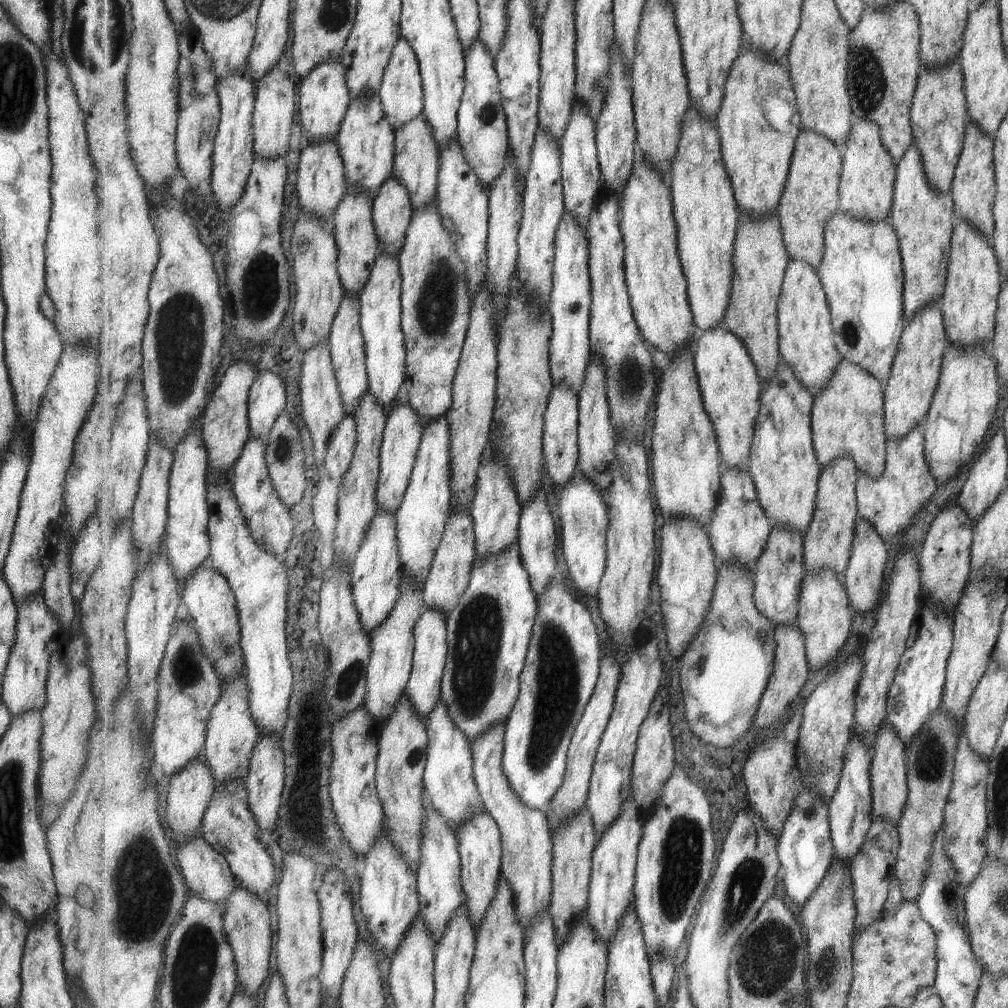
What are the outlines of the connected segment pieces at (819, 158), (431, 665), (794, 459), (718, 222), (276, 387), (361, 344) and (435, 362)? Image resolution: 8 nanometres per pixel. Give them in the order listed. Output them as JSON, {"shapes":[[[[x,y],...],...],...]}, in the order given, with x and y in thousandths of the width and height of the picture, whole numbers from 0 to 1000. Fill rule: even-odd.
{"shapes":[[[[797,130],[789,146],[780,188],[771,213],[785,259],[799,259],[812,267],[819,250],[819,222],[833,208],[836,150],[819,135]]],[[[422,602],[411,621],[413,635],[411,665],[403,683],[403,692],[407,694],[407,697],[423,718],[428,711],[428,707],[433,704],[438,694],[438,675],[444,652],[444,621],[442,615],[443,610],[440,610],[437,605]]],[[[778,356],[772,373],[765,380],[757,381],[757,385],[756,407],[753,408],[742,466],[767,522],[797,530],[802,527],[812,504],[812,478],[816,465],[808,443],[806,412],[809,393],[796,382]]],[[[686,106],[679,120],[677,139],[671,157],[666,161],[664,175],[669,213],[673,222],[673,247],[683,280],[686,308],[689,321],[698,328],[709,327],[724,306],[729,241],[735,220],[735,210],[718,162],[714,137],[709,120],[700,120]]],[[[271,369],[255,373],[246,397],[250,433],[260,438],[268,434],[276,415],[285,409],[285,388],[282,379]]],[[[349,293],[342,294],[336,305],[326,335],[330,365],[332,366],[336,387],[339,389],[344,413],[350,413],[351,409],[355,407],[356,400],[359,399],[360,394],[367,385],[363,362],[363,341],[359,330],[357,308],[356,293],[354,295]]],[[[434,196],[429,202],[432,204],[412,209],[404,231],[403,244],[399,246],[396,256],[399,271],[399,326],[403,333],[403,379],[400,392],[405,402],[413,407],[422,425],[442,412],[450,400],[450,377],[469,307],[460,258],[453,250],[446,229],[439,222]]]]}

